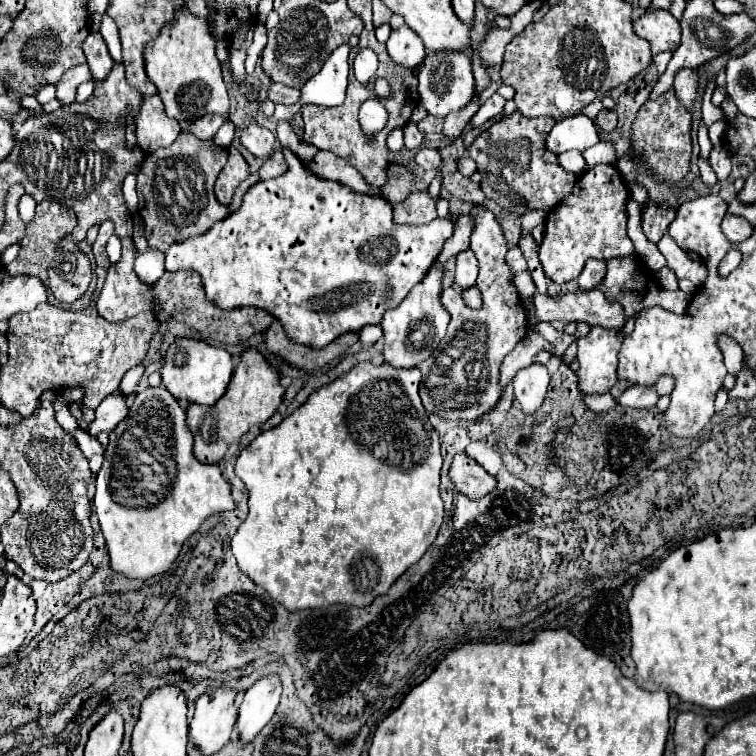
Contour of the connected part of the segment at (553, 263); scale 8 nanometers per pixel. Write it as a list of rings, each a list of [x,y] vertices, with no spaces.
[[[595,165],[577,179],[573,193],[549,211],[545,221],[545,239],[539,245],[539,261],[547,279],[563,285],[577,279],[589,259],[609,261],[633,255],[635,249],[627,235],[629,191],[625,187],[627,183],[615,165]]]

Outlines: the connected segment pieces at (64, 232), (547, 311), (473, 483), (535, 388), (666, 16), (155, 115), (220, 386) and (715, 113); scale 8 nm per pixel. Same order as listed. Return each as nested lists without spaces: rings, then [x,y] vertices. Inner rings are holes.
[[[49,201],[39,203],[39,205],[36,206],[35,219],[27,225],[27,235],[25,235],[25,239],[23,239],[23,243],[21,243],[21,253],[19,253],[19,257],[17,257],[13,263],[5,265],[5,271],[7,271],[9,275],[35,275],[35,277],[39,277],[39,279],[43,281],[43,285],[47,288],[49,303],[55,303],[55,305],[59,305],[59,307],[62,308],[69,306],[71,309],[83,311],[85,307],[89,307],[91,297],[93,297],[96,289],[97,275],[95,273],[95,258],[89,254],[89,257],[91,257],[90,262],[92,263],[93,286],[81,297],[81,299],[79,299],[79,301],[75,301],[73,305],[64,304],[59,301],[59,299],[55,299],[55,295],[53,295],[49,288],[49,275],[47,274],[49,265],[57,263],[58,257],[63,256],[70,261],[71,259],[75,261],[75,256],[73,254],[61,253],[60,255],[60,253],[57,252],[59,251],[59,249],[57,249],[57,247],[59,247],[59,241],[65,239],[67,235],[71,235],[73,229],[75,229],[75,225],[77,225],[77,219],[75,219],[75,213],[73,213],[71,209],[67,209],[67,207],[63,207],[63,205],[57,205],[57,203],[49,203]]]
[[[593,289],[593,291],[575,291],[575,293],[567,293],[561,299],[553,299],[553,297],[545,297],[545,295],[535,295],[533,297],[533,305],[535,305],[535,315],[542,322],[552,322],[555,319],[559,321],[585,321],[589,325],[601,325],[603,329],[621,329],[625,323],[625,309],[621,307],[621,303],[617,301],[607,301],[605,291],[601,289]]]
[[[457,453],[449,477],[459,493],[467,495],[469,499],[481,499],[497,487],[495,477],[491,477],[477,461],[469,459],[465,453]]]
[[[533,363],[515,375],[513,379],[515,399],[521,403],[525,415],[531,415],[541,409],[547,395],[547,385],[549,385],[547,367],[539,363]]]
[[[665,9],[647,11],[633,23],[633,29],[639,37],[651,43],[653,55],[661,51],[675,51],[681,45],[681,25]]]
[[[157,95],[145,97],[145,105],[137,115],[135,127],[137,143],[145,153],[153,153],[159,147],[169,147],[181,135],[181,125],[165,115],[163,101]]]
[[[179,339],[175,341],[167,353],[165,353],[165,365],[161,367],[163,387],[175,397],[175,399],[187,399],[189,403],[201,403],[201,405],[215,405],[233,375],[233,361],[231,355],[225,349],[211,347],[205,341],[197,339]]]
[[[711,81],[709,85],[707,85],[707,89],[705,89],[705,93],[703,93],[703,121],[705,121],[705,125],[711,125],[711,121],[719,121],[721,117],[725,119],[725,115],[723,115],[723,109],[721,107],[715,107],[713,103],[711,103],[711,93],[713,93],[713,89],[715,89],[715,81]]]

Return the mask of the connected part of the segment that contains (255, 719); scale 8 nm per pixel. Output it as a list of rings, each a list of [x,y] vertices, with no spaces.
[[[275,675],[259,679],[249,691],[245,691],[237,717],[237,733],[241,745],[251,743],[269,723],[279,705],[279,697],[281,683]]]

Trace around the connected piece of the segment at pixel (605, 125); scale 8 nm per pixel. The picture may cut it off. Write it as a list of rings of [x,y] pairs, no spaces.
[[[601,109],[599,115],[597,115],[597,125],[599,125],[599,129],[603,129],[603,131],[613,131],[613,129],[617,127],[617,121],[619,121],[617,111]]]

